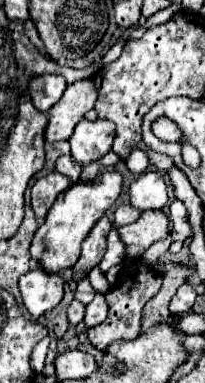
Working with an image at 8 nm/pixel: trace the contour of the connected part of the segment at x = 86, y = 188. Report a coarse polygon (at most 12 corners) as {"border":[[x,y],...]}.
{"border":[[119,171],[59,193],[31,255],[47,273],[73,267],[81,243],[123,189]]}

